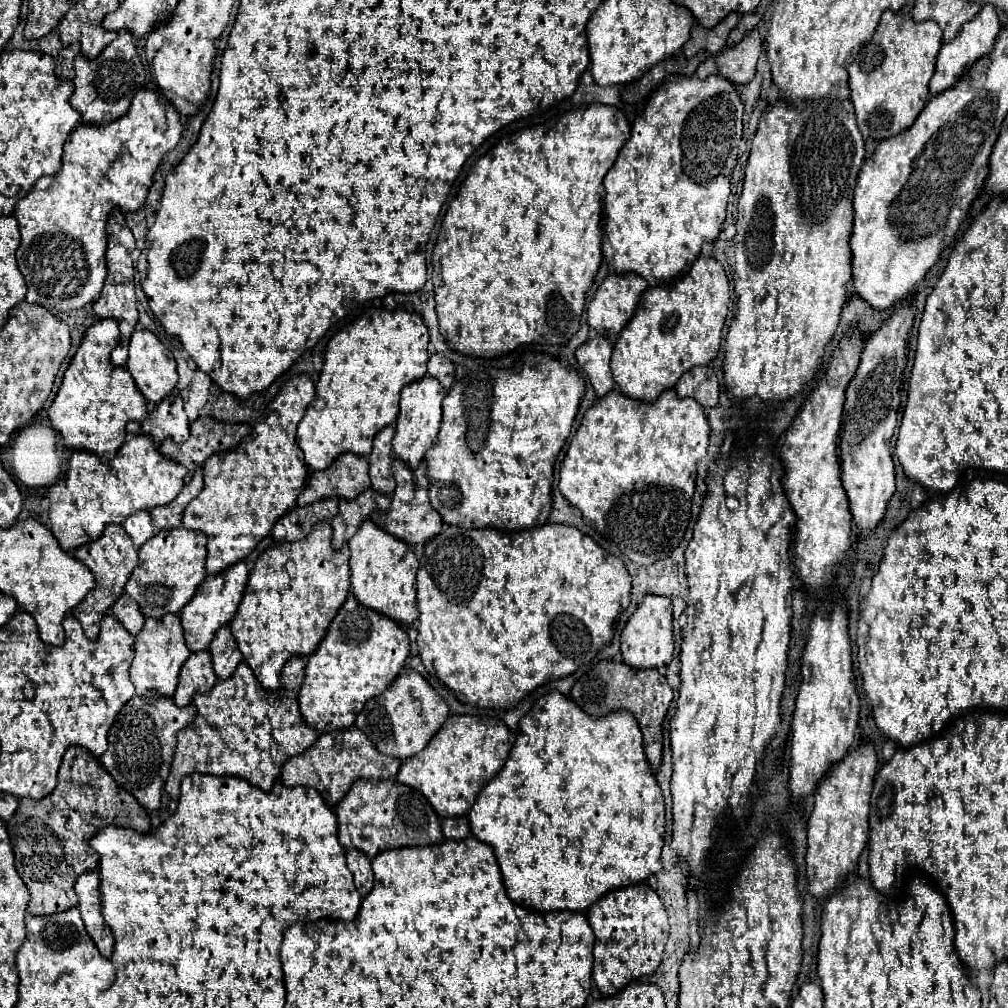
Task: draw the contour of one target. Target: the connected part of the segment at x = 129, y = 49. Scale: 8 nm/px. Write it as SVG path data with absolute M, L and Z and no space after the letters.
M120 31L118 37L94 59L88 59L86 55L78 55L74 59L74 93L70 97L70 105L80 111L84 123L102 125L118 119L128 109L132 97L144 87L146 83L146 65L142 63L142 57L138 55L138 49L134 45L134 35L130 31Z

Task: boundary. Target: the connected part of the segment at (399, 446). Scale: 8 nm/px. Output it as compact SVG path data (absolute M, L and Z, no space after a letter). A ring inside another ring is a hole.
M424 375L420 381L414 381L402 389L400 399L400 413L396 419L396 435L392 439L394 455L400 457L404 463L410 463L410 467L418 467L418 463L424 459L424 453L434 443L442 419L442 399L446 391L440 385L440 381L432 375Z

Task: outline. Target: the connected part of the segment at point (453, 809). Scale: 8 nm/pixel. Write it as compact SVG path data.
M450 715L442 729L418 753L402 761L396 779L422 791L440 817L468 815L480 789L502 769L510 753L510 729L502 719L478 715Z

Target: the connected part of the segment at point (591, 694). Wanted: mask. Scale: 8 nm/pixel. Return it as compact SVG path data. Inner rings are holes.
M600 661L590 673L580 677L572 687L574 703L592 717L602 717L616 709L628 709L638 719L638 725L644 733L644 753L648 761L658 767L662 761L662 721L672 701L672 689L664 675L656 669L632 669L626 663L618 661Z

